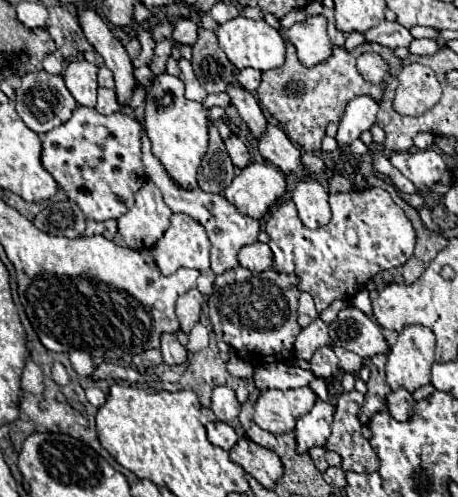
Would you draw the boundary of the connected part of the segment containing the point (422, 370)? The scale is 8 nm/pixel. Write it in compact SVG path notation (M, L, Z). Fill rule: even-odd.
M406 325L398 335L398 341L390 347L386 363L386 381L392 389L404 387L410 393L430 383L430 367L434 363L434 333L424 325Z

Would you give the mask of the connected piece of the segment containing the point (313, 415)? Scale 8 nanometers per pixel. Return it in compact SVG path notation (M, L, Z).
M316 401L312 411L298 417L294 427L296 453L304 453L312 447L324 447L330 437L330 423L334 417L334 405L326 401Z

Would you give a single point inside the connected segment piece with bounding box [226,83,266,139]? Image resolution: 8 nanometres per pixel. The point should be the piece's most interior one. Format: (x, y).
(243, 100)

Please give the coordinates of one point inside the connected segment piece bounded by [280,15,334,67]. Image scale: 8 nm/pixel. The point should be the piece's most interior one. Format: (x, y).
(310, 38)

